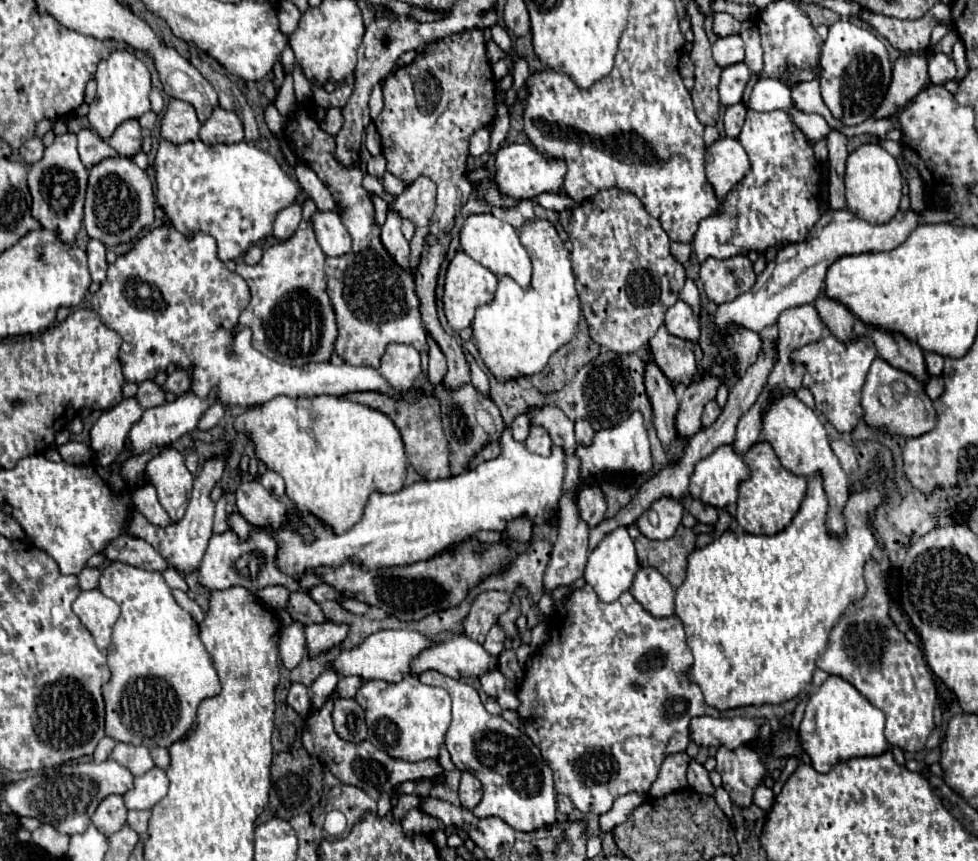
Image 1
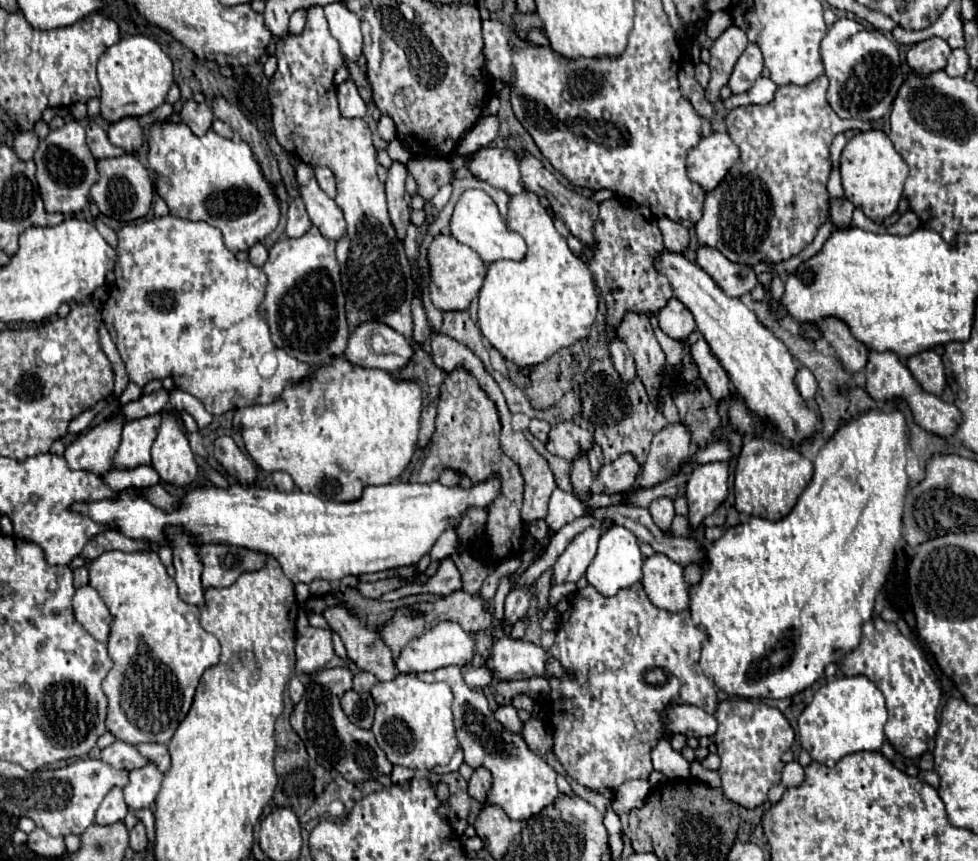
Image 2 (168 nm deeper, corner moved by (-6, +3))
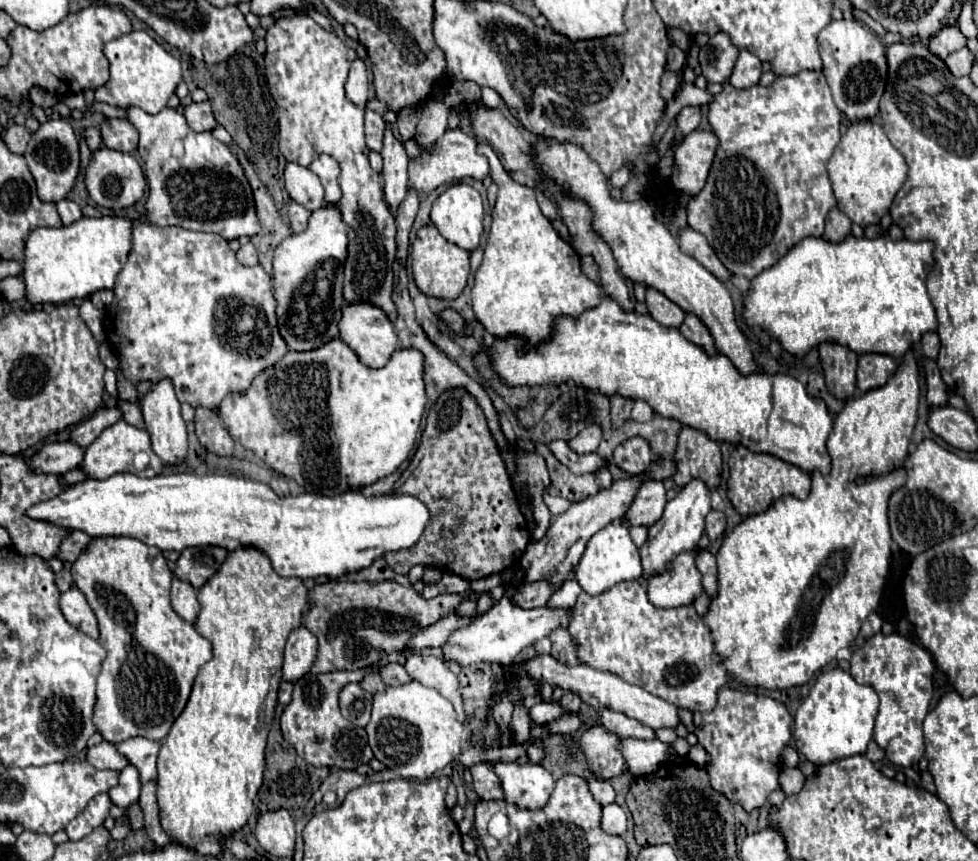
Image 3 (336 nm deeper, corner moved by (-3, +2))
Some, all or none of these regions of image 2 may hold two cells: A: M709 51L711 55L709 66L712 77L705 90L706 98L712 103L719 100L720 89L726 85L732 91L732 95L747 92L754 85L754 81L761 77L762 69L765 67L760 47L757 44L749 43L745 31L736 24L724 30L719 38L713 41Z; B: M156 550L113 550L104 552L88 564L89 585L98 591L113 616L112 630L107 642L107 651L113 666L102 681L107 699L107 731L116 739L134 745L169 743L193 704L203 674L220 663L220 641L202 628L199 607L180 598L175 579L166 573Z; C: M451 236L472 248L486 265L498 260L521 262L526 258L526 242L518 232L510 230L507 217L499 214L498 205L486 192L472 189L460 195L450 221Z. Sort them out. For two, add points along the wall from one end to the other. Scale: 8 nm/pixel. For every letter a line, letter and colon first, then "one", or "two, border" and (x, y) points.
A: two, border (749, 43), (731, 69), (727, 84)
B: one
C: one

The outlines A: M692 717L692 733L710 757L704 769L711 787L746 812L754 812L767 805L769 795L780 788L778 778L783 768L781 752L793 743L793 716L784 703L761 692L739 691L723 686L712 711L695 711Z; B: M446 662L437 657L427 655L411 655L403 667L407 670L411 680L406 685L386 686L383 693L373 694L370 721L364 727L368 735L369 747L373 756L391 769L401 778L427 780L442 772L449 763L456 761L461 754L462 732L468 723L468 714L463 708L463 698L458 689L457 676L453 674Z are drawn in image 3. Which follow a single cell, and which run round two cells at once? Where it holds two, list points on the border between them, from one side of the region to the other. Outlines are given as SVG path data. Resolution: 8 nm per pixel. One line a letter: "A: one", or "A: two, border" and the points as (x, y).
A: one
B: two, border (412, 681), (417, 680), (442, 694), (455, 708), (457, 717), (464, 724)

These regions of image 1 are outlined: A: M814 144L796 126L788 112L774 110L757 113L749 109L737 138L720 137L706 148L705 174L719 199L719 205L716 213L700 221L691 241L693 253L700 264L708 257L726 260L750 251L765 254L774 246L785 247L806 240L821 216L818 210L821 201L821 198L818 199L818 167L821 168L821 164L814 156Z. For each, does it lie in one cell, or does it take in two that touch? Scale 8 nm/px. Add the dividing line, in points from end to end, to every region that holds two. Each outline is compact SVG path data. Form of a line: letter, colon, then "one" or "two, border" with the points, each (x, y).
A: two, border (737, 138), (736, 140), (747, 155), (749, 167), (745, 175), (723, 199), (719, 200)

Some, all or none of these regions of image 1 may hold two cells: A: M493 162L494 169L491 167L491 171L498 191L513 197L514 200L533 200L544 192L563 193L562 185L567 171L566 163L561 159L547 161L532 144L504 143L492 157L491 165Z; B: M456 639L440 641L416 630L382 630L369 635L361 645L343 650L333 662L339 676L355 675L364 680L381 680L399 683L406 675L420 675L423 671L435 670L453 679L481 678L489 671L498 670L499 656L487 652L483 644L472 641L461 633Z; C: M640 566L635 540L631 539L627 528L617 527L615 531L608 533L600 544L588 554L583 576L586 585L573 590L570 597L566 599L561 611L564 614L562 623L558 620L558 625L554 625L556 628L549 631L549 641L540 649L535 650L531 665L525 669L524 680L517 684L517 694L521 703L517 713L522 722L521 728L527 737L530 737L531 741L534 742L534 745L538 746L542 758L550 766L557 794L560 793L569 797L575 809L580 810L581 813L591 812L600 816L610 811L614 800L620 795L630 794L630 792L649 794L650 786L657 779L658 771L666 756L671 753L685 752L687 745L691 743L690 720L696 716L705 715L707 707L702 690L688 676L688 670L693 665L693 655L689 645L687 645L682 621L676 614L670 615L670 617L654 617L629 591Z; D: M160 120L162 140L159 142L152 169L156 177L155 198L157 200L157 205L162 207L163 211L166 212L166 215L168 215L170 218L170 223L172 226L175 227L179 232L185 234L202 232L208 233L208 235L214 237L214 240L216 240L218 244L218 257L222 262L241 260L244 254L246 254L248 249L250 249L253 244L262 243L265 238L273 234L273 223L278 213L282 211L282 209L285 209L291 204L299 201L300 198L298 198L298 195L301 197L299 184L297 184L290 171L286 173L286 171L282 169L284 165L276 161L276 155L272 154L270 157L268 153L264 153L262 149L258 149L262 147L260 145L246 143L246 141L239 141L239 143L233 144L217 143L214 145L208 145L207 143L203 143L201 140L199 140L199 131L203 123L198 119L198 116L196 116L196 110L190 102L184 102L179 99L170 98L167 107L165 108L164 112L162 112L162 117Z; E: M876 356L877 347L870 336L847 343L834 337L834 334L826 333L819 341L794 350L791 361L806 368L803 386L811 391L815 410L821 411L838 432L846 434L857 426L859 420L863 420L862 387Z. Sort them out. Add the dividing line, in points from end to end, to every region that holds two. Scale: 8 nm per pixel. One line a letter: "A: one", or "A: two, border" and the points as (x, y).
A: one
B: two, border (436, 639), (433, 644), (424, 648), (410, 662), (413, 673)
C: two, border (586, 584), (588, 583), (603, 601), (615, 600), (623, 592), (628, 591)
D: two, border (162, 138), (174, 143), (198, 140)
E: one

